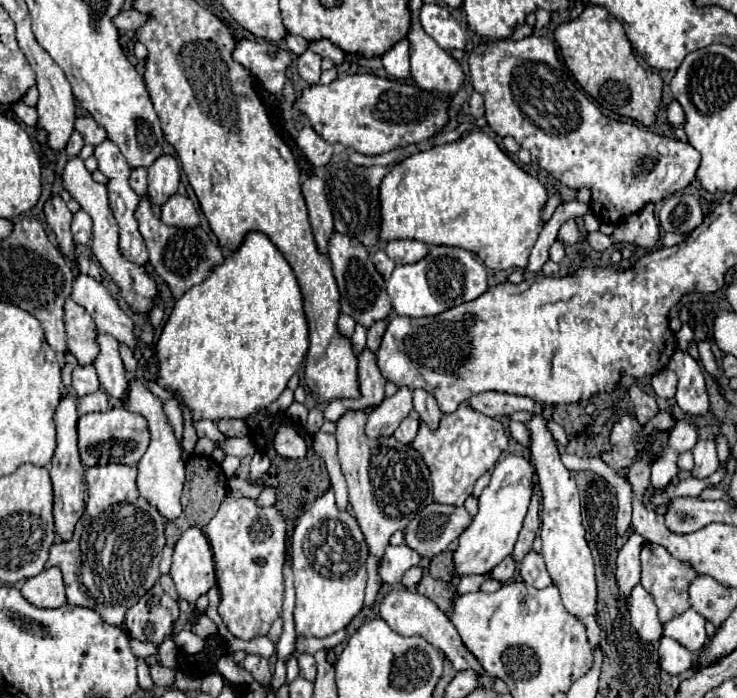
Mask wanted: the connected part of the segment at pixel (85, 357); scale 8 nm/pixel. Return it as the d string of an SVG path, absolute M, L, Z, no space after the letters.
M70 297L64 305L64 323L68 337L68 351L78 359L80 365L90 365L96 357L96 325L92 317L84 311L84 307L76 305Z

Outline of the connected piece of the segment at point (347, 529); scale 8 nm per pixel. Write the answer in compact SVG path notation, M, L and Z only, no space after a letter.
M332 487L300 515L292 533L294 567L294 627L298 637L330 637L344 629L364 607L368 547L350 511L340 511L334 503Z

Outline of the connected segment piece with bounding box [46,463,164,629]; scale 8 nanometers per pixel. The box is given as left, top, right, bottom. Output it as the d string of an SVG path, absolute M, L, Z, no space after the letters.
M104 465L86 469L88 503L82 519L76 525L74 537L68 543L52 545L46 567L58 567L64 575L68 603L90 607L102 615L110 625L124 629L124 613L138 603L140 595L148 591L160 577L158 563L164 549L164 517L150 505L136 487L136 465Z

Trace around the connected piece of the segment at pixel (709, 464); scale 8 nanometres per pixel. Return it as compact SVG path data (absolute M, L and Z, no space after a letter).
M698 441L692 453L694 453L694 463L696 463L692 469L694 477L704 479L718 469L718 455L716 455L714 441Z

